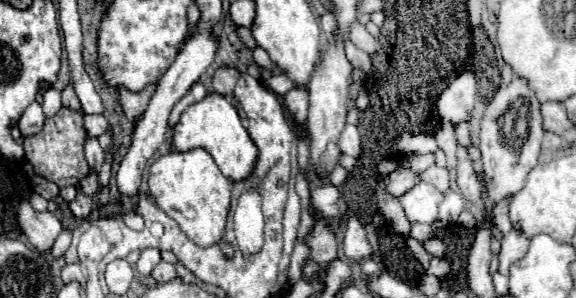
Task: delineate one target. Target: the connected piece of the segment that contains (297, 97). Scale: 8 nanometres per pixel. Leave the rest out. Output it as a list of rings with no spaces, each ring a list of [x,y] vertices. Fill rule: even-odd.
[[[292,87],[284,95],[284,101],[286,101],[288,111],[294,115],[294,119],[298,123],[306,123],[306,115],[308,115],[309,109],[308,91],[306,91],[306,87]]]

